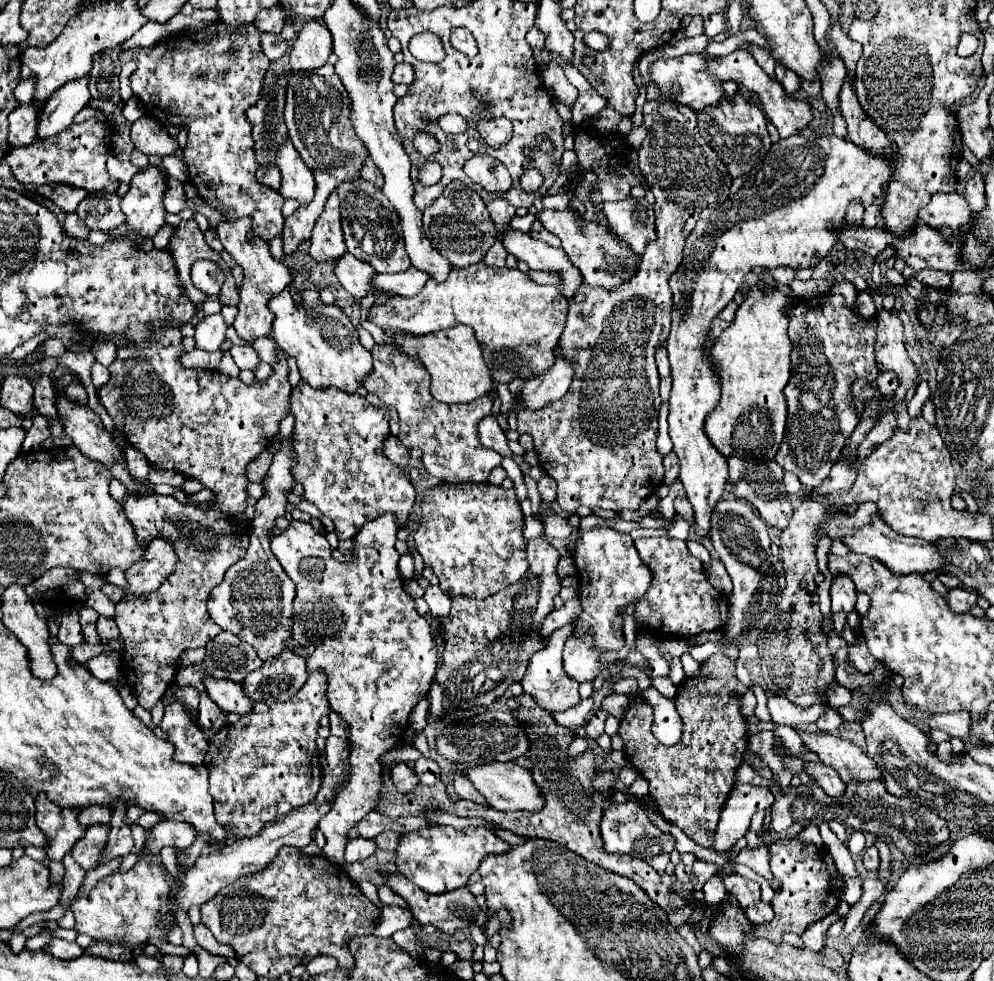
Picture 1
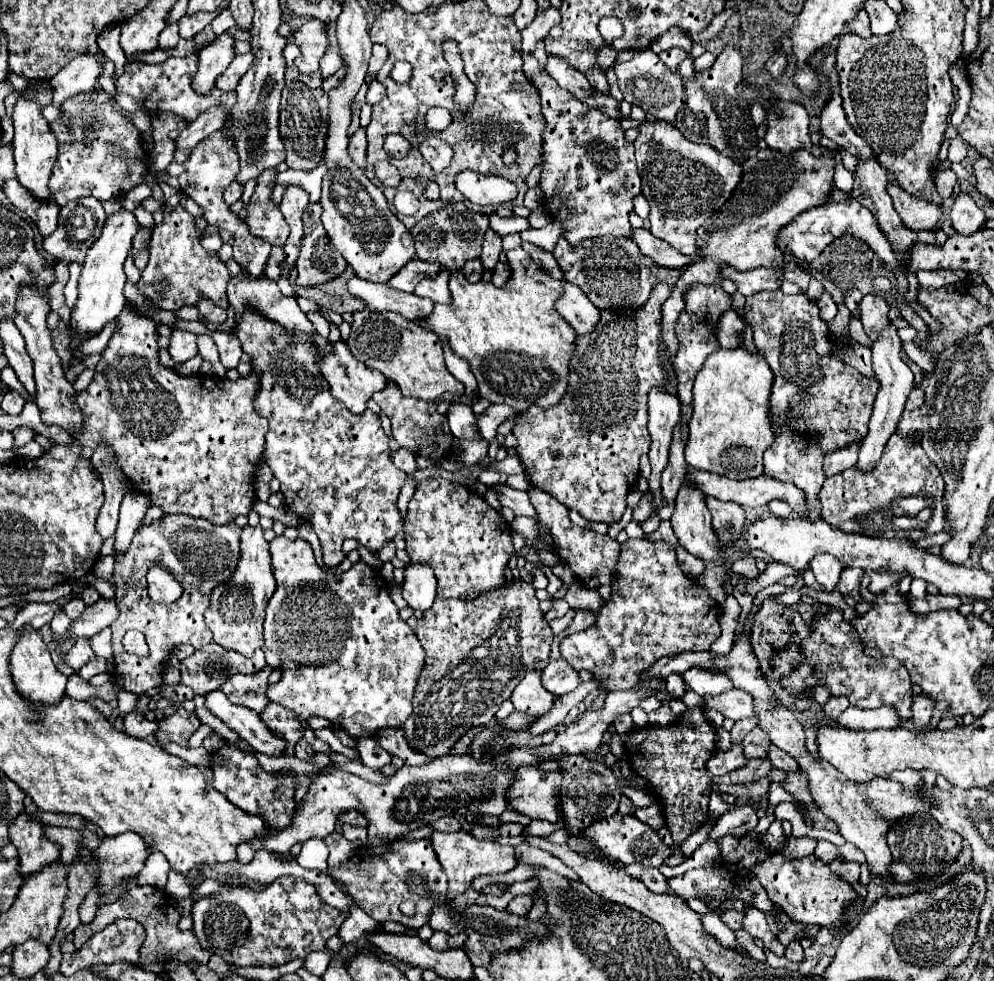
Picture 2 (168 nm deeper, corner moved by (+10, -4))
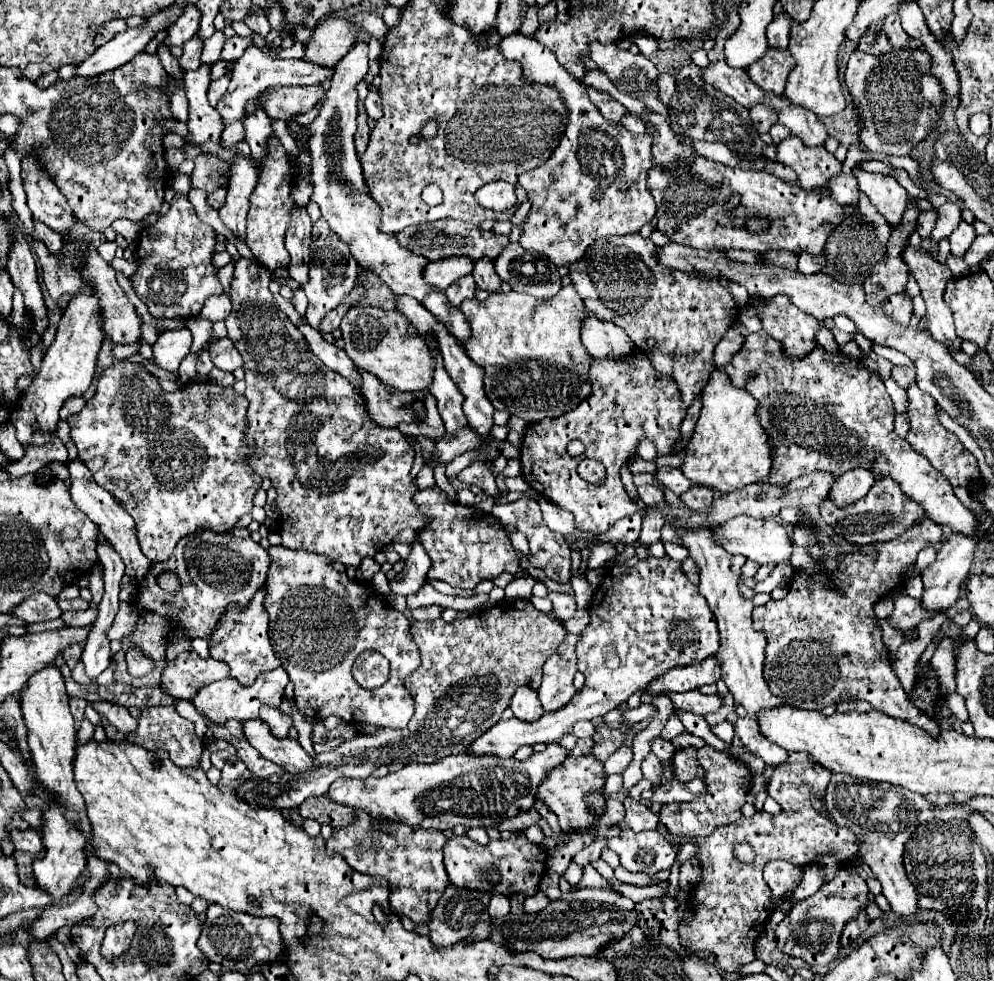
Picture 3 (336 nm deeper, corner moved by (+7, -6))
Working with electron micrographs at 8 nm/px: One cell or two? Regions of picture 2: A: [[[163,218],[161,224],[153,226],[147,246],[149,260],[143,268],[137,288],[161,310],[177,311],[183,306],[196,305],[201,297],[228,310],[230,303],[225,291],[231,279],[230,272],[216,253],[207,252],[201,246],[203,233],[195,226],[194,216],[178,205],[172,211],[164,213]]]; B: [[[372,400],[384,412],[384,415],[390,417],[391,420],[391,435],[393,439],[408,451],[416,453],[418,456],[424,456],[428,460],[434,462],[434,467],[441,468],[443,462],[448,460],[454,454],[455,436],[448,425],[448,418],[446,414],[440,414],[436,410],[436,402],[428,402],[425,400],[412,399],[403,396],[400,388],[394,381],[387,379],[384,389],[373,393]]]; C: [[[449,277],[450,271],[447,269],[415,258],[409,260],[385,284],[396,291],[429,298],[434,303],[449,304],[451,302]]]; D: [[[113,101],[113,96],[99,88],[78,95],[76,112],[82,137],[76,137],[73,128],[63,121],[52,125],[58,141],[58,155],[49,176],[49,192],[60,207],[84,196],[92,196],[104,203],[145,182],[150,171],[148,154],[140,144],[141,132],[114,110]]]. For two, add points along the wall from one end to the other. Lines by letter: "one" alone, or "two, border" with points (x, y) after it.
A: one
B: one
C: two, border (442, 268), (434, 274), (425, 276), (414, 287), (414, 292)
D: one

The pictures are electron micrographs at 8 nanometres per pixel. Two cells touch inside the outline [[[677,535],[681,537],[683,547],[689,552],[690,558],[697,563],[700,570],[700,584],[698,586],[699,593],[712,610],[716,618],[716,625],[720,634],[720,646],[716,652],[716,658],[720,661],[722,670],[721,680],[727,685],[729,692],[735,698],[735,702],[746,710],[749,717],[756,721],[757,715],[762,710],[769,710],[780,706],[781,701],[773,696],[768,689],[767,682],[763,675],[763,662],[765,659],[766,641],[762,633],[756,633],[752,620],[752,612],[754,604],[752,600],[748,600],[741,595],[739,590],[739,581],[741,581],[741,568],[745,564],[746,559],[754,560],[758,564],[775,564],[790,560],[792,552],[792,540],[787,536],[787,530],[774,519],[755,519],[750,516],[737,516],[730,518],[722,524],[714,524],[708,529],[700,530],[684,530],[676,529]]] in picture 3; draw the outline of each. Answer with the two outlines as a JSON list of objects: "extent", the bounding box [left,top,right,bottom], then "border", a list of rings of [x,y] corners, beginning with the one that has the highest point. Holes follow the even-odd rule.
[{"extent":[708,516,792,564],"border":[[[737,516],[730,518],[722,524],[708,527],[712,533],[712,541],[731,555],[740,555],[758,564],[775,564],[790,560],[792,540],[787,536],[787,530],[774,519],[755,519],[750,516]]]},{"extent":[676,529,781,721],"border":[[[676,529],[681,537],[683,547],[689,552],[690,558],[697,563],[700,570],[699,593],[712,610],[716,618],[716,625],[720,634],[720,646],[716,658],[720,661],[722,670],[721,680],[727,685],[735,702],[746,710],[749,717],[756,721],[762,710],[769,710],[780,706],[781,701],[773,696],[768,689],[763,675],[763,662],[765,659],[766,641],[762,633],[756,633],[752,620],[754,604],[741,595],[739,581],[741,581],[741,568],[746,558],[740,555],[731,555],[723,547],[712,541],[712,533],[708,529],[684,530]]]}]

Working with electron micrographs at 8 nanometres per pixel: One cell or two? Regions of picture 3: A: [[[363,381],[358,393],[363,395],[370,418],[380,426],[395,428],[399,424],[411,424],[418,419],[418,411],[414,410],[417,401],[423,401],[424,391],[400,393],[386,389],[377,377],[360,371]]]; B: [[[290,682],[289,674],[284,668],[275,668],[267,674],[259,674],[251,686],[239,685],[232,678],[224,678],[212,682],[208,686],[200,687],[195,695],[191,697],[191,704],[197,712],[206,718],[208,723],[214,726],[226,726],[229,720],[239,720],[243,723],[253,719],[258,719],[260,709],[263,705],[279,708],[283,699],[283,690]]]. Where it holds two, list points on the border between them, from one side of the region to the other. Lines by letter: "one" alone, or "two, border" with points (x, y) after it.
A: one
B: one

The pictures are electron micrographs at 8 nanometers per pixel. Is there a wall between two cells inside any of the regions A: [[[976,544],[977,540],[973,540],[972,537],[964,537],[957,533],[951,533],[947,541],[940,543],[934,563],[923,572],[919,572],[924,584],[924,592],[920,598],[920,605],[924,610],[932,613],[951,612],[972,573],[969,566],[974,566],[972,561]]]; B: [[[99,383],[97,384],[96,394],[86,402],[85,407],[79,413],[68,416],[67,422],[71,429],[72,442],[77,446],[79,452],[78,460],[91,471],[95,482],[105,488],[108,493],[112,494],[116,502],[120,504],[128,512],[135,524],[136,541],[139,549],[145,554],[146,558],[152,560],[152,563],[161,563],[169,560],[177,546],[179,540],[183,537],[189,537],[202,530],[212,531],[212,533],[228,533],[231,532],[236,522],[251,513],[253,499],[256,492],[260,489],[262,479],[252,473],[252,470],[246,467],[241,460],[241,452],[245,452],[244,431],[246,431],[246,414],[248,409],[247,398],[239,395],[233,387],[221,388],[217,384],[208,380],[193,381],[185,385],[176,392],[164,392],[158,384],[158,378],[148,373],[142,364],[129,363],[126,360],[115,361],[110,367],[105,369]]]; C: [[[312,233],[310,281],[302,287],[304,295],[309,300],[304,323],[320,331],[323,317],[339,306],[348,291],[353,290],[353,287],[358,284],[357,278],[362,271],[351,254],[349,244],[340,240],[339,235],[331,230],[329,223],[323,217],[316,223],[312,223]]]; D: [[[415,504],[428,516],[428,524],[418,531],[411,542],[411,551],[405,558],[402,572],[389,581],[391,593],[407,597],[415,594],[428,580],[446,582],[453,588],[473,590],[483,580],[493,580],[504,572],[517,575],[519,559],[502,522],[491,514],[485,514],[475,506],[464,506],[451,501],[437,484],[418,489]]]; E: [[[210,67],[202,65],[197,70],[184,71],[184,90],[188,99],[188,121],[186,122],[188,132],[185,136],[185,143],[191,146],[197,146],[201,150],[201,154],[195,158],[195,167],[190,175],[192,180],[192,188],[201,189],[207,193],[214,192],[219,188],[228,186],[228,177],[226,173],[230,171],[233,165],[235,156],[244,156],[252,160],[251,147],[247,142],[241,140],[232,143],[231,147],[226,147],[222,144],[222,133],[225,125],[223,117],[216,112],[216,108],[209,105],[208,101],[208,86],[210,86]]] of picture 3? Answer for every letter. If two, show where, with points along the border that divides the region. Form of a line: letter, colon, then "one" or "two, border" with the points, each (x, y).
A: one
B: one
C: one
D: two, border (417, 532), (421, 539), (422, 548), (429, 559), (426, 578)
E: two, border (201, 153), (211, 153), (229, 167)

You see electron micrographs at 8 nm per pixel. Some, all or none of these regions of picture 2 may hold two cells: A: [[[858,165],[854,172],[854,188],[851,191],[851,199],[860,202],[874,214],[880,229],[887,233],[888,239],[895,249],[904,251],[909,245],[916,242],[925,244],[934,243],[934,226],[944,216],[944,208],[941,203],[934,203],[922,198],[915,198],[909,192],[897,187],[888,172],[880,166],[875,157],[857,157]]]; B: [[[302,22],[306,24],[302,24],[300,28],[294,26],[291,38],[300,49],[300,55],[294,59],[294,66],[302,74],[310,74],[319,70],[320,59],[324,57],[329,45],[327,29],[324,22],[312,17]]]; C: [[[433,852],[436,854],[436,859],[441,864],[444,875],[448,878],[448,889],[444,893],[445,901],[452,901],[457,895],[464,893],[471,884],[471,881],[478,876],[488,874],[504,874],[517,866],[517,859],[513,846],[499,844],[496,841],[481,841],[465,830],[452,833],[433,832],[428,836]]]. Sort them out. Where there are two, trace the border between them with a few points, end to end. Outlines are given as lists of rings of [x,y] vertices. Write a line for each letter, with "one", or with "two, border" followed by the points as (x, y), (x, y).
A: two, border (890, 176), (886, 190), (902, 222), (914, 230), (928, 229), (932, 231)
B: one
C: one

